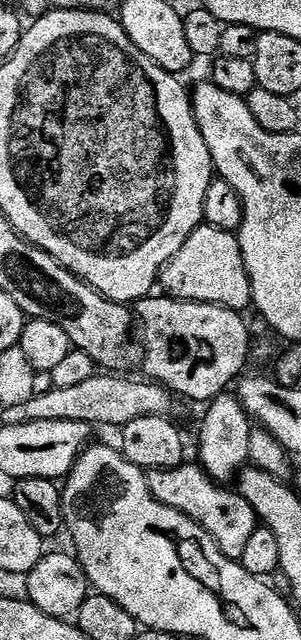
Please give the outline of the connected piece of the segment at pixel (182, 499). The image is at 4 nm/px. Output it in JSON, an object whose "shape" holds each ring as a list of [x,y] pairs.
{"shape":[[[192,460],[169,470],[149,470],[147,475],[150,492],[158,501],[190,516],[190,520],[194,520],[215,540],[227,558],[240,559],[242,548],[246,548],[258,525],[254,508],[250,508],[242,495],[227,485],[215,482],[203,466]]]}

